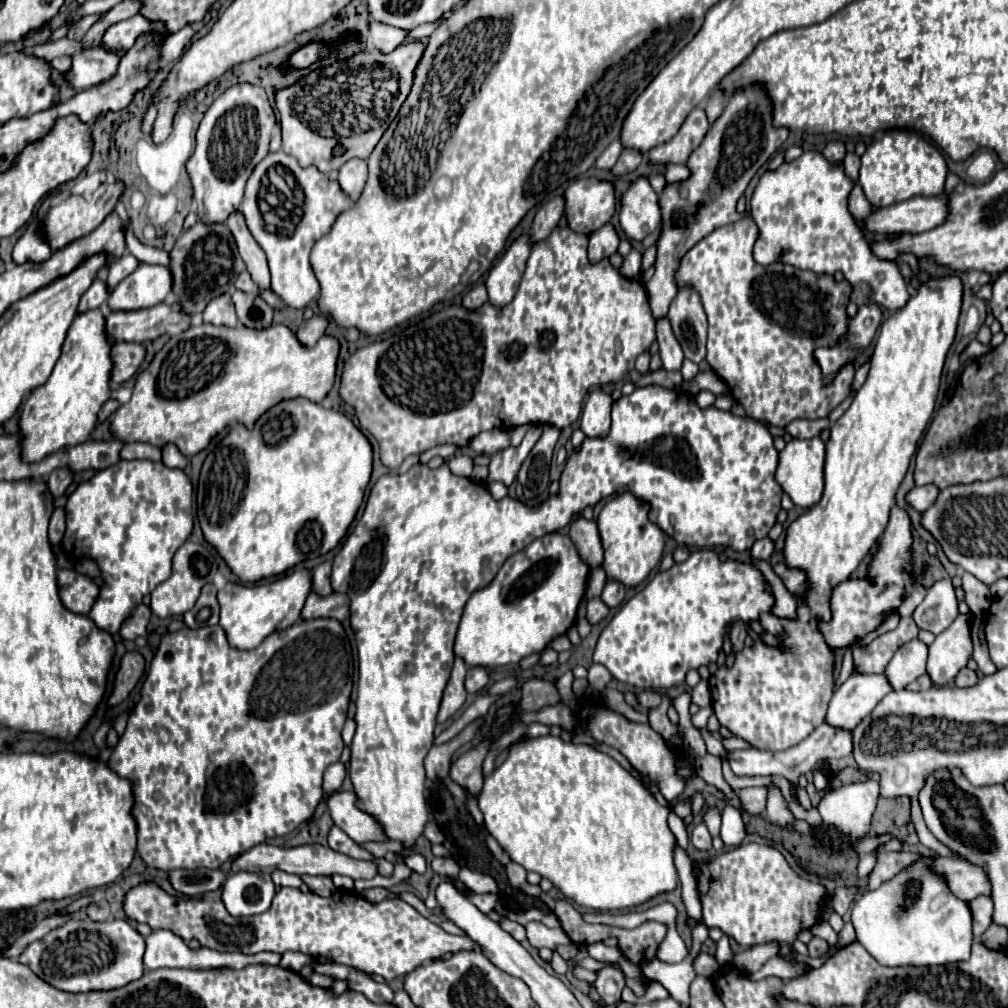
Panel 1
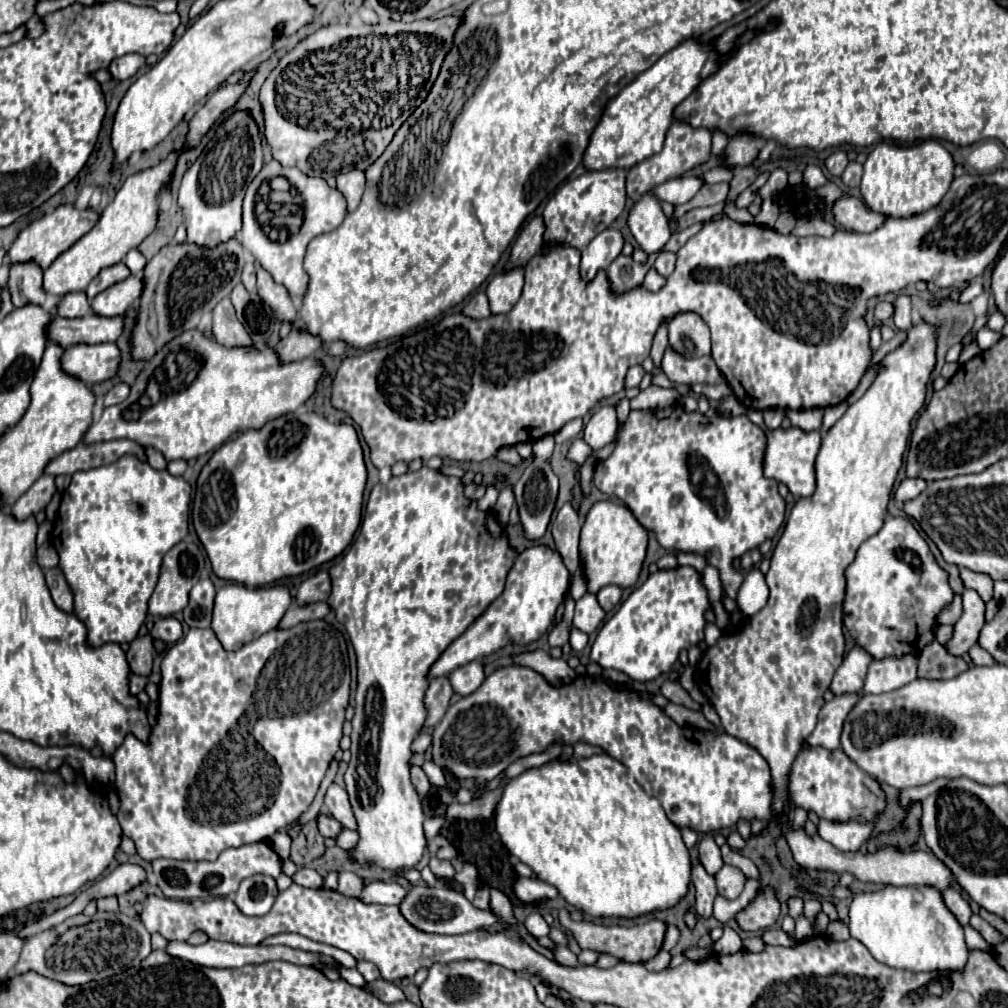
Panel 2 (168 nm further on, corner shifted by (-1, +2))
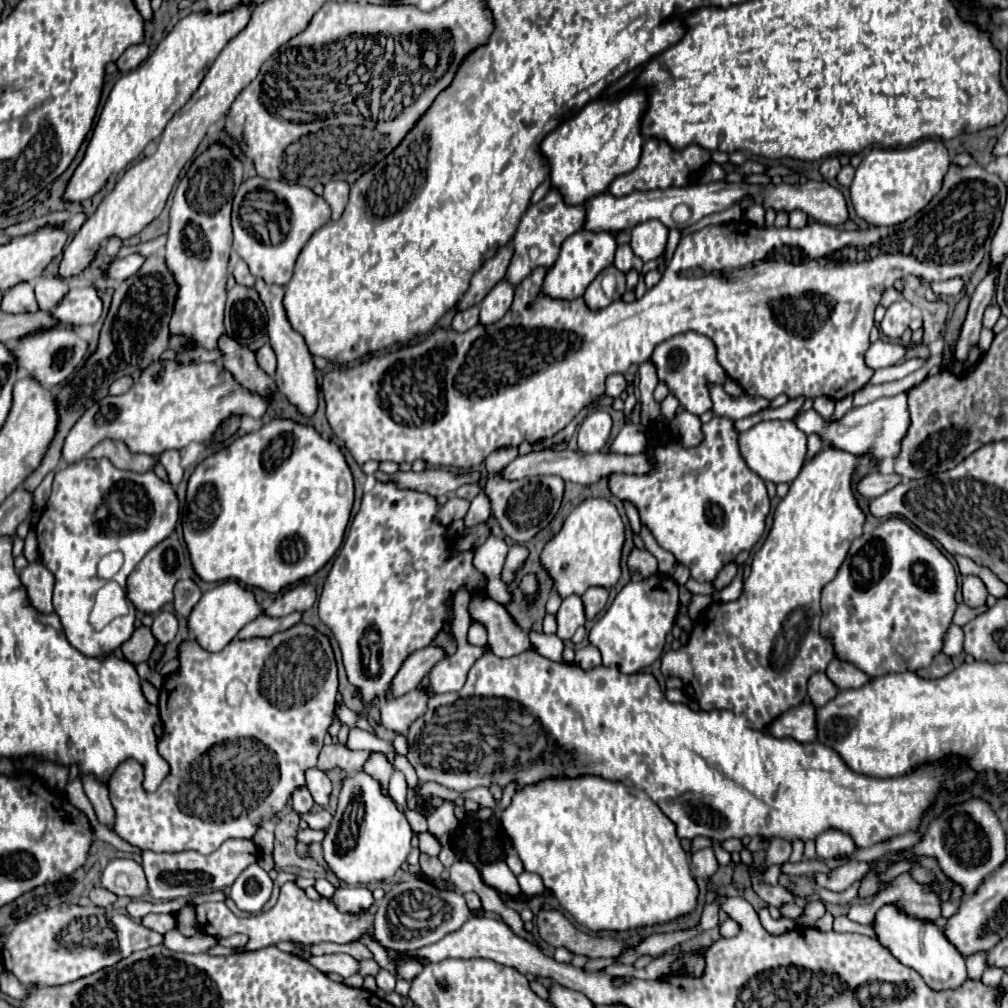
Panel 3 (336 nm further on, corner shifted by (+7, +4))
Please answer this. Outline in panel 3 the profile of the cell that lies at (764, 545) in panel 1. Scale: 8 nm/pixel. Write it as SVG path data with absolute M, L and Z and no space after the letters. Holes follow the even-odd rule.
M730 562L730 564L726 564L726 566L720 570L718 578L714 580L714 586L716 586L716 590L722 590L724 586L728 586L728 584L732 582L732 578L736 576L736 572L738 572L738 564L736 564L736 562Z

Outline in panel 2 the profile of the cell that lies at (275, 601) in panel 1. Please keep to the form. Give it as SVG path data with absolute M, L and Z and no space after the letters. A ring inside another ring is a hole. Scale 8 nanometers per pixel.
M228 584L216 592L214 614L212 614L212 630L224 650L238 650L244 644L260 638L268 630L274 630L288 610L292 596L284 586L270 588L248 588L242 584Z

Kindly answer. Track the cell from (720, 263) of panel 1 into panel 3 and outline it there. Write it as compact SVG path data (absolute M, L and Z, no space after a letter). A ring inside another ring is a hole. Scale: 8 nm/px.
M952 164L948 174L944 176L942 190L932 198L932 202L924 210L920 210L914 218L908 218L906 222L902 222L898 226L872 226L866 230L852 230L852 232L846 232L846 230L842 232L834 226L820 224L820 222L810 222L804 228L776 228L776 226L758 228L746 220L718 224L718 226L706 226L700 232L694 232L694 234L684 236L680 240L672 260L668 262L666 270L662 272L660 282L654 288L646 290L642 298L636 298L634 302L624 302L622 298L618 298L602 310L590 310L582 296L576 300L556 300L556 298L544 296L542 294L542 282L544 282L544 276L548 274L548 268L536 268L528 278L524 278L516 286L516 296L514 296L512 308L506 312L506 316L502 320L498 320L494 324L488 324L488 326L476 324L474 330L470 328L468 332L462 332L462 334L458 334L452 328L450 330L438 328L422 342L398 348L398 350L388 352L388 354L370 356L368 360L326 372L324 380L322 380L322 392L324 392L324 400L326 400L326 418L328 418L334 434L340 440L344 440L346 448L352 452L354 460L360 466L368 460L378 460L378 462L390 460L396 464L402 464L402 462L412 464L414 460L420 458L420 460L434 464L434 466L452 466L452 468L464 468L464 470L476 468L494 450L518 446L520 442L534 444L534 442L540 442L544 438L554 436L570 420L574 420L574 416L590 400L604 394L604 384L606 384L606 378L610 374L616 374L616 372L624 374L624 372L628 372L630 364L646 362L652 356L652 350L656 348L656 344L660 344L660 342L664 342L664 340L668 340L680 332L686 332L686 330L696 330L714 342L718 364L750 396L760 396L760 398L772 400L780 394L786 394L790 400L796 400L796 398L816 400L818 396L842 400L842 398L854 394L856 390L864 388L872 376L872 370L864 364L864 354L870 348L868 338L870 338L870 330L874 328L874 310L880 302L882 292L892 288L892 284L896 280L904 280L908 276L924 278L926 282L944 282L944 280L952 280L952 278L966 278L970 272L974 272L986 254L986 244L992 240L992 236L996 234L996 228L1000 226L1004 196L1006 196L1006 184L996 174L986 172L978 164L970 164L964 168Z

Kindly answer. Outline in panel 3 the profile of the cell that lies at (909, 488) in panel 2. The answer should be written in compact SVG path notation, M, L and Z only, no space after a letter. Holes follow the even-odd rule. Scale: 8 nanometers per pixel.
M874 472L874 474L870 474L870 476L866 476L866 478L862 478L858 482L858 492L862 496L876 498L876 496L882 496L884 492L892 490L900 482L902 482L900 474L880 474L880 472Z

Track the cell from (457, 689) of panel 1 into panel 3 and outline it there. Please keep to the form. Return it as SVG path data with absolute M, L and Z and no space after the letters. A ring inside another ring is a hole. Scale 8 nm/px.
M420 688L396 698L388 700L380 706L382 726L388 730L394 730L396 734L406 734L412 726L412 720L418 720L424 716L424 708L428 706L428 694Z

